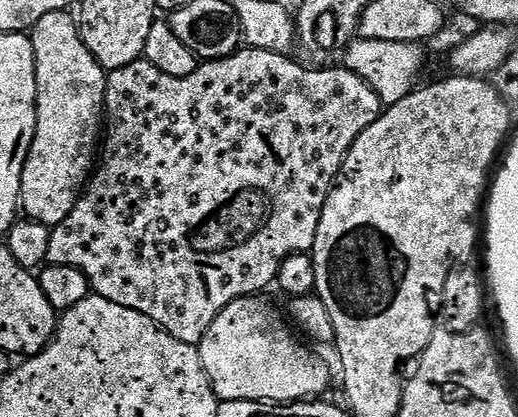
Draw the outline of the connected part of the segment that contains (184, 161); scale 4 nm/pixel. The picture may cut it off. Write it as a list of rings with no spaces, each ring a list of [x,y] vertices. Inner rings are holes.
[[[242,47],[236,53],[230,55],[230,57],[198,64],[197,69],[191,71],[191,75],[183,75],[182,77],[163,75],[163,71],[159,71],[159,67],[155,67],[151,62],[144,59],[131,63],[127,67],[119,67],[112,70],[105,78],[105,122],[103,125],[103,144],[99,149],[99,164],[96,166],[95,172],[90,176],[83,190],[83,196],[75,203],[71,215],[67,215],[67,219],[63,219],[63,223],[52,226],[51,247],[47,247],[48,264],[66,265],[67,267],[75,267],[79,271],[83,271],[83,275],[87,275],[89,280],[90,290],[96,296],[103,299],[111,299],[111,303],[119,303],[119,307],[131,307],[131,311],[139,311],[139,315],[147,315],[147,319],[151,319],[160,329],[167,331],[175,339],[179,339],[188,345],[196,346],[200,346],[203,335],[207,335],[207,327],[211,327],[211,323],[215,323],[219,311],[223,311],[223,307],[227,307],[227,303],[231,303],[240,297],[252,297],[260,294],[262,292],[260,289],[265,289],[268,285],[272,286],[276,282],[277,272],[283,263],[283,259],[287,259],[296,253],[309,253],[312,250],[315,243],[315,235],[319,231],[319,219],[323,215],[323,207],[327,203],[329,192],[333,189],[334,183],[337,182],[338,175],[341,174],[341,168],[347,159],[347,151],[351,151],[355,139],[359,139],[359,135],[363,135],[363,131],[367,131],[367,127],[371,127],[371,123],[375,123],[375,119],[379,119],[383,112],[383,106],[377,92],[359,75],[355,75],[350,71],[350,69],[344,67],[338,67],[338,69],[313,67],[317,69],[308,69],[307,66],[300,65],[297,61],[292,61],[293,59],[292,56],[276,53],[275,51]]]

